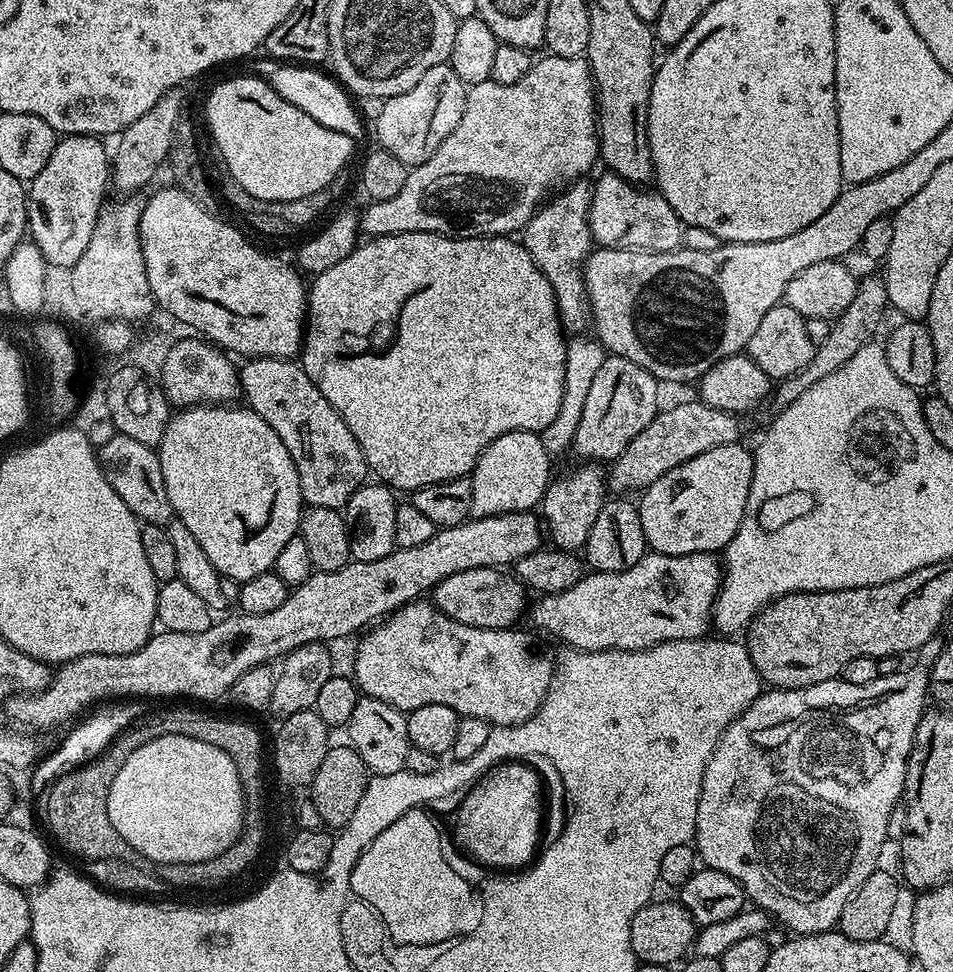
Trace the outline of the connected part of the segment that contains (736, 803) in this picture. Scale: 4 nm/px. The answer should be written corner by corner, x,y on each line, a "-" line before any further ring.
927,667
924,668
908,668
897,670
891,674
881,674
877,680
870,682
866,686
854,686
850,682
846,682
843,678
835,680
827,680
826,682
818,682
814,686
806,686
805,688
786,688
783,690
764,690
755,702
748,709
737,716
736,720
729,728
724,729
724,733
720,735
720,740
716,743
716,749
712,751
710,762
706,766
706,774
702,778
702,790
698,798
698,814
696,815
696,835
694,837
694,847
698,853
699,859
703,861
707,867
714,870
722,870
722,874
726,874
730,878
734,878
744,888
744,895
755,907
764,909
765,912
776,916
789,928
789,933
797,936
813,936
819,932
831,932
839,925
840,915
846,906
846,902
858,890
858,886
862,886
862,882
866,882
866,878
870,878
870,874
877,871
880,860
880,851
883,850
884,844
888,840
888,831
886,830
886,822
890,822
890,810
894,810
896,805
901,803
904,795
904,780
908,776
908,755
912,752
912,739
916,733
916,728
920,724
920,717
926,711
924,705
924,695
930,689
930,672

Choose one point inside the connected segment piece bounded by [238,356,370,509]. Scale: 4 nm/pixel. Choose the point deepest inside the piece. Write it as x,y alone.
331,467

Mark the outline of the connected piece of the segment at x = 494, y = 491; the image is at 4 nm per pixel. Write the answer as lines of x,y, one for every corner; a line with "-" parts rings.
514,430
510,434
502,434
482,450
478,462
472,468
470,479
472,481
472,493
470,494
470,510
475,518
497,516
507,512
531,512
543,500
549,484
554,479
552,472
553,457
543,445
541,433
527,432
526,430

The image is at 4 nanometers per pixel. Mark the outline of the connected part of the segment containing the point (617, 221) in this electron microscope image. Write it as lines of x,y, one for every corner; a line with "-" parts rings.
605,171
600,181
592,184
592,201
588,225
593,241
602,248
641,248
644,252
673,252
681,247
684,228
678,214
659,191
644,192
643,187

